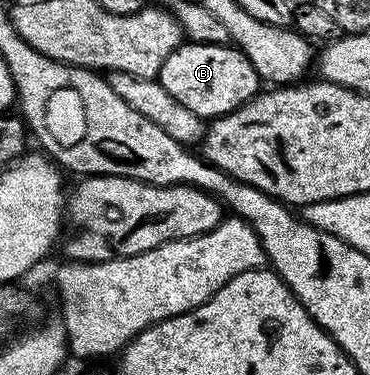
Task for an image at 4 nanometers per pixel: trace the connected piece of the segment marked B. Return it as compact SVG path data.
M182 42L181 45L163 62L159 82L175 102L187 106L198 118L216 118L232 112L238 105L244 104L255 96L259 90L257 72L247 62L247 58L235 47L229 44L202 44L200 42Z

